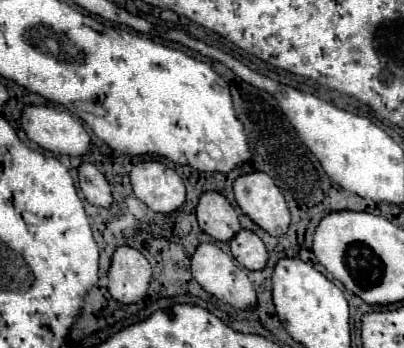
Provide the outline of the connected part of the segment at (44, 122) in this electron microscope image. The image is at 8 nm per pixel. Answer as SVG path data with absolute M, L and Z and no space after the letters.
M28 104L20 118L26 136L44 150L68 156L82 156L90 150L90 136L84 126L66 110Z

